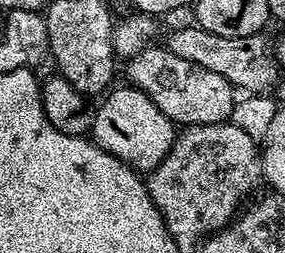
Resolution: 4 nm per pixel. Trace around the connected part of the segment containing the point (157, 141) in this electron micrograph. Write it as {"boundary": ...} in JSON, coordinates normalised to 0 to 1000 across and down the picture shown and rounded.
{"boundary":[[[393,348],[358,387],[361,399],[330,435],[319,470],[316,553],[351,573],[382,613],[425,628],[477,676],[547,668],[579,628],[579,613],[607,581],[621,538],[621,498],[572,443],[523,375],[488,352]]]}

